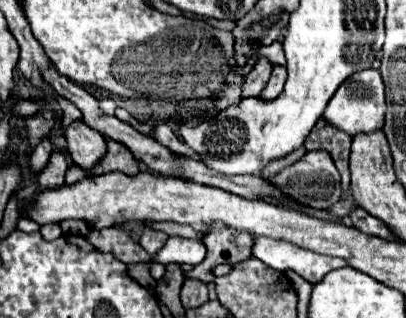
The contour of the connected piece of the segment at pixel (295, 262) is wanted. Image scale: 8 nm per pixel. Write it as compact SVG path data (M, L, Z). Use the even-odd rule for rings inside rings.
M253 238L253 256L265 262L269 268L279 270L279 272L295 272L301 278L305 278L311 284L317 284L323 280L325 274L331 270L347 266L345 260L341 258L331 258L331 256L321 256L309 250L303 250L291 242L283 240L273 240L273 238Z

